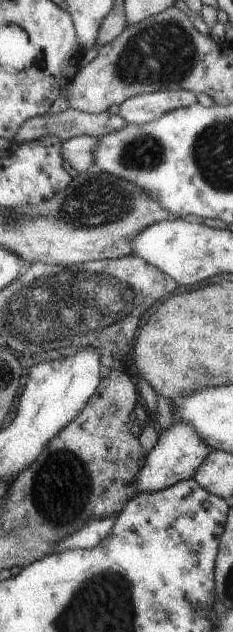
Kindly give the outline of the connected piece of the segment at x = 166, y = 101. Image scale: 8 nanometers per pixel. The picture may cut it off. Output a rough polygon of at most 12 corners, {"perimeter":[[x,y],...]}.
{"perimeter":[[187,90],[134,95],[118,105],[130,124],[149,123],[166,111],[197,103]]}

